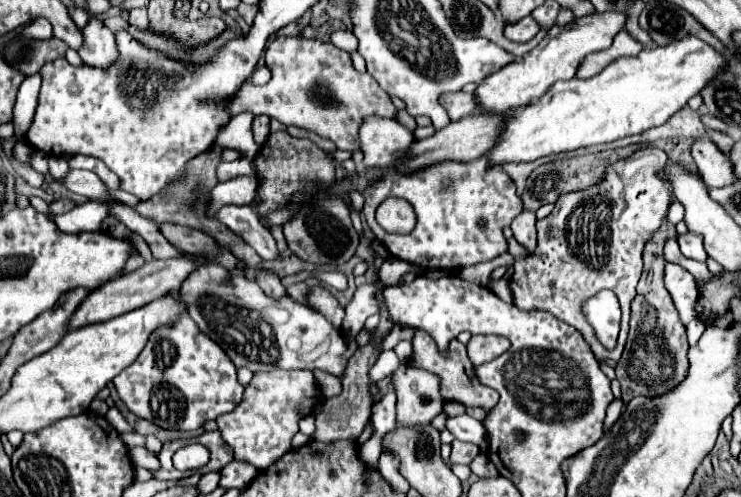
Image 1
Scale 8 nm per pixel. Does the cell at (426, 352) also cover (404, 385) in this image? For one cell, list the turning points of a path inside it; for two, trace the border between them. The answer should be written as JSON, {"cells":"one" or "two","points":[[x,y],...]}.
{"cells":"two","points":[[406,362],[412,368],[427,370],[429,373],[433,373],[433,375],[436,375],[439,378],[440,396],[444,399],[444,402]]}

